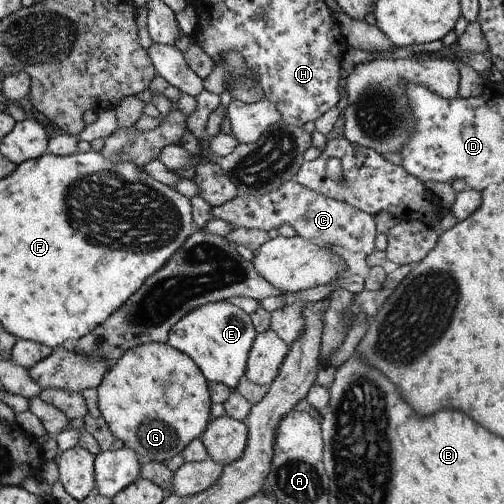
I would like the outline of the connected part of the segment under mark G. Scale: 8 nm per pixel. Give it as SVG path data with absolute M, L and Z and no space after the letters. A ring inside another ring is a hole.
M149 342L125 350L121 358L117 358L105 370L95 390L97 410L109 432L113 438L117 438L119 444L133 450L140 460L161 463L175 456L191 439L199 437L211 420L207 381L189 356L185 356L167 343Z

